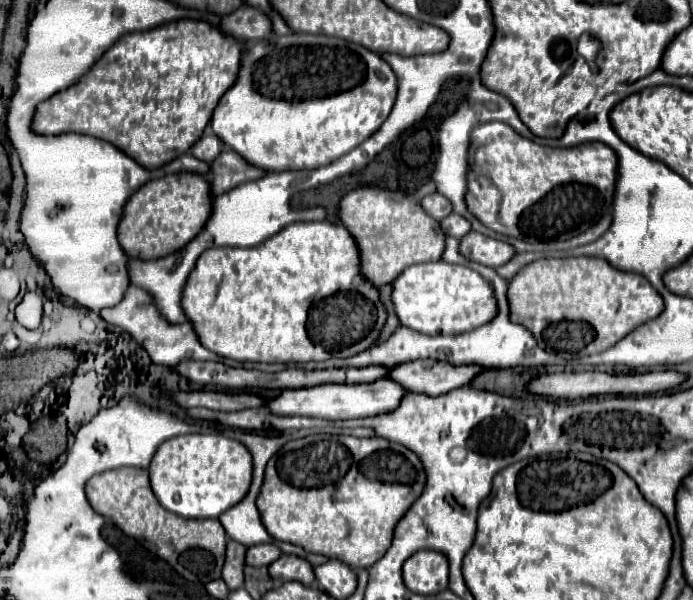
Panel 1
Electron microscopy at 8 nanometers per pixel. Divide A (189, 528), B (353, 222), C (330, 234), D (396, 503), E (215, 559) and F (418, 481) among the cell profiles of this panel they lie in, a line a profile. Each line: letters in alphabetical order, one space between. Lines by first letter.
A E
B
C
D F

